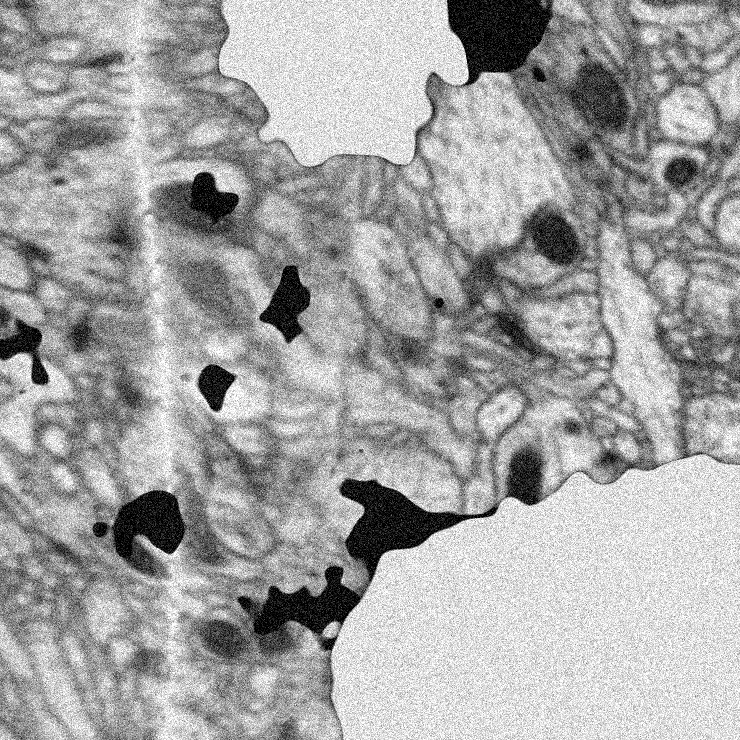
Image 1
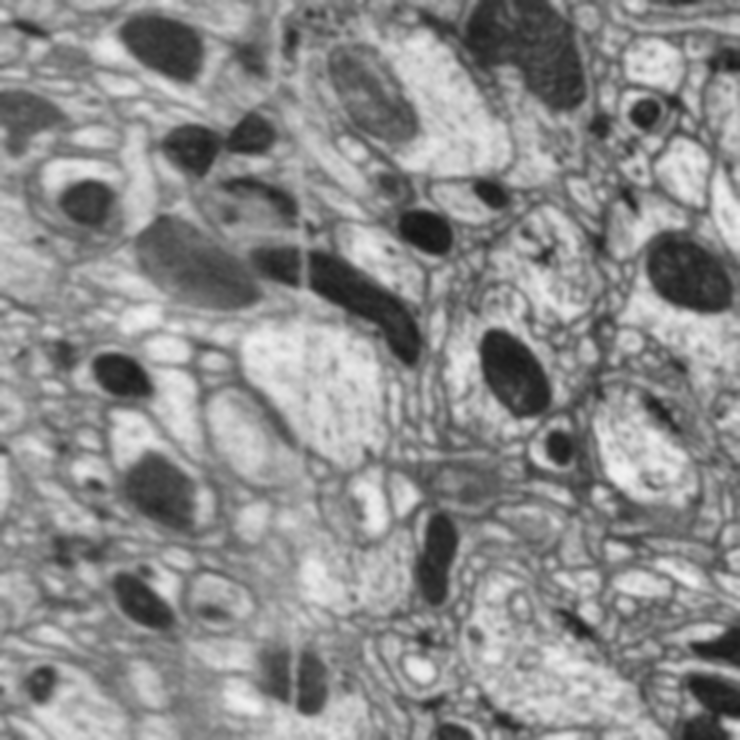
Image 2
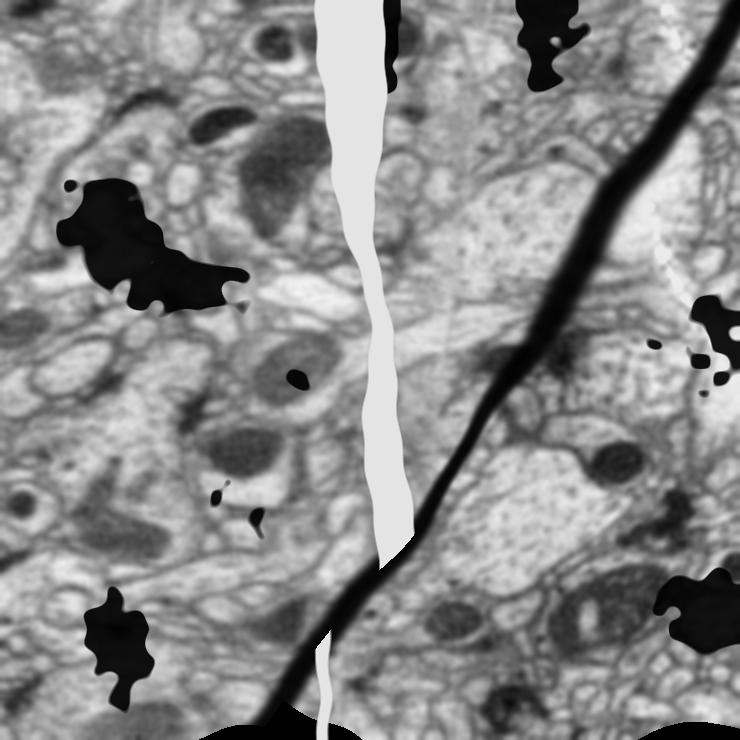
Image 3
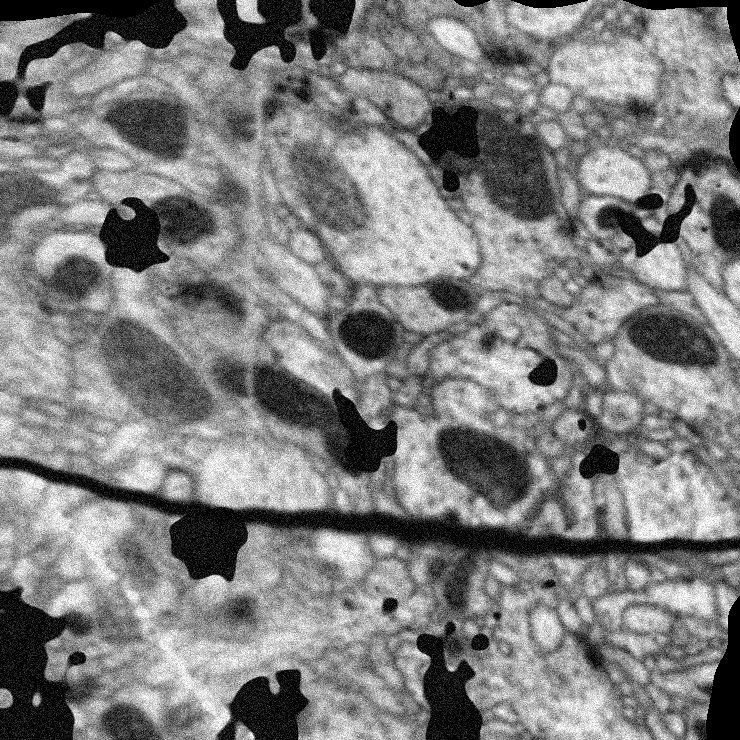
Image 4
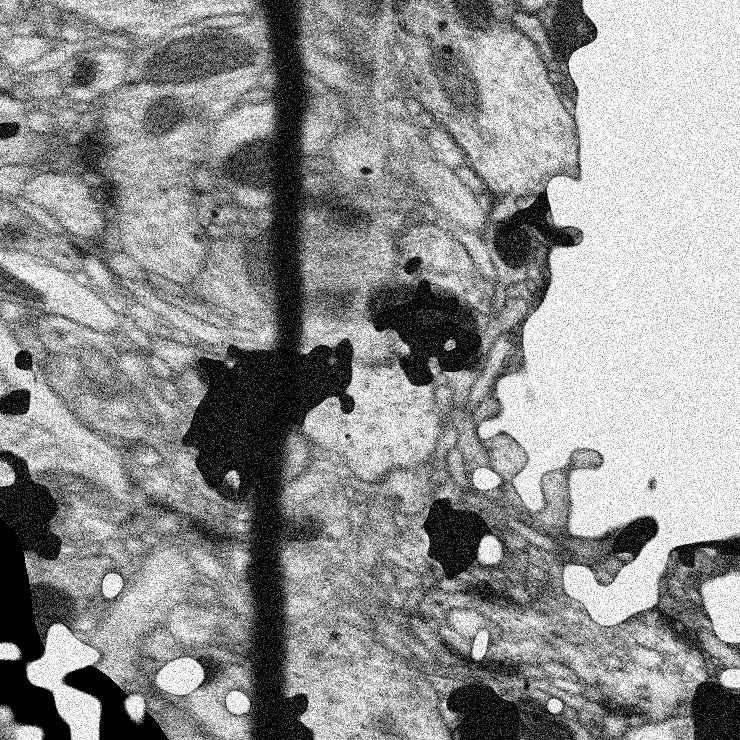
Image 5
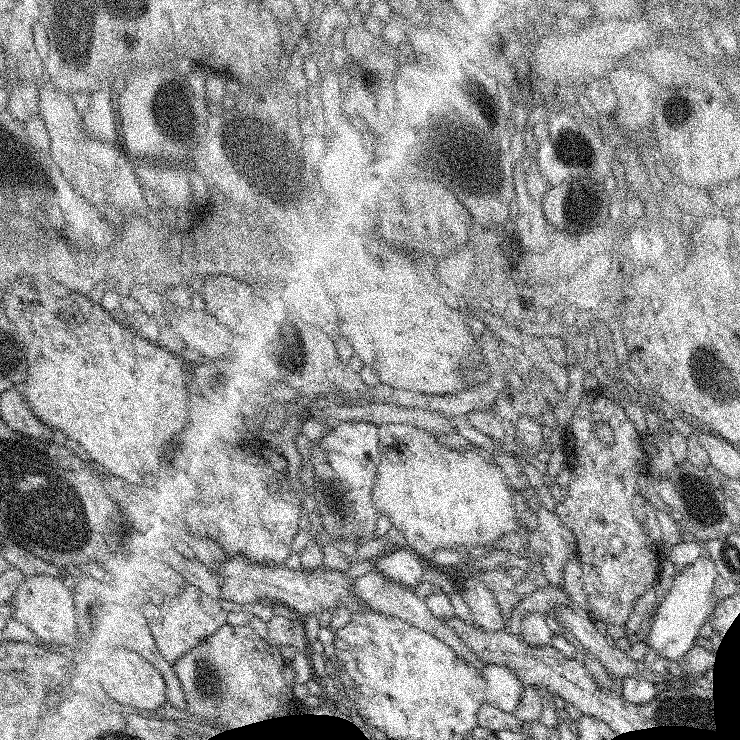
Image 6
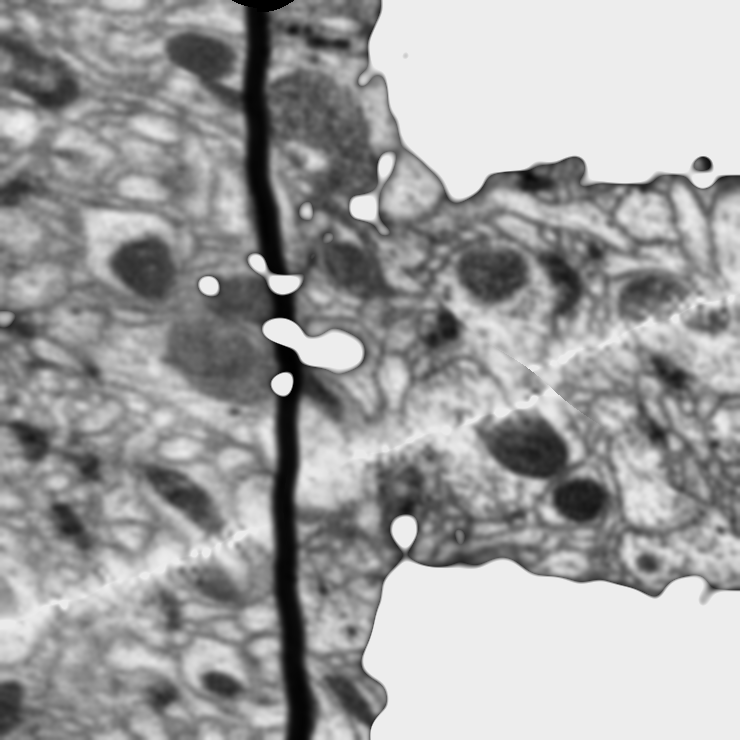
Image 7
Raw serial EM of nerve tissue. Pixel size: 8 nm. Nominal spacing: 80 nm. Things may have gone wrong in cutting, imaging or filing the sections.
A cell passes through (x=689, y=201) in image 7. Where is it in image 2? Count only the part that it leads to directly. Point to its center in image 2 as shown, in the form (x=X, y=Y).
(x=732, y=217)

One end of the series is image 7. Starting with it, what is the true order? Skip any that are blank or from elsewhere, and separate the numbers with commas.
7, 2, 4, 5, 6, 3, 1

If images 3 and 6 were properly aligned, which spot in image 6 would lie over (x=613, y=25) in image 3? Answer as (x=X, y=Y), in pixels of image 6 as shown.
(x=626, y=390)

